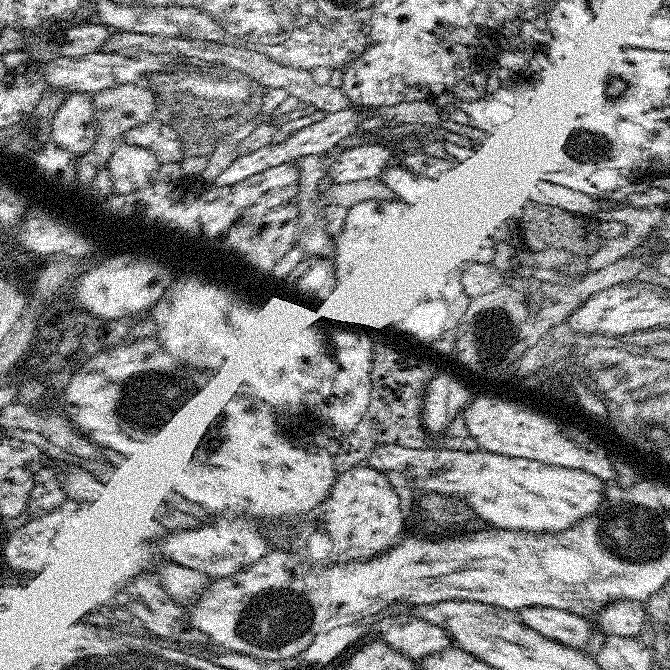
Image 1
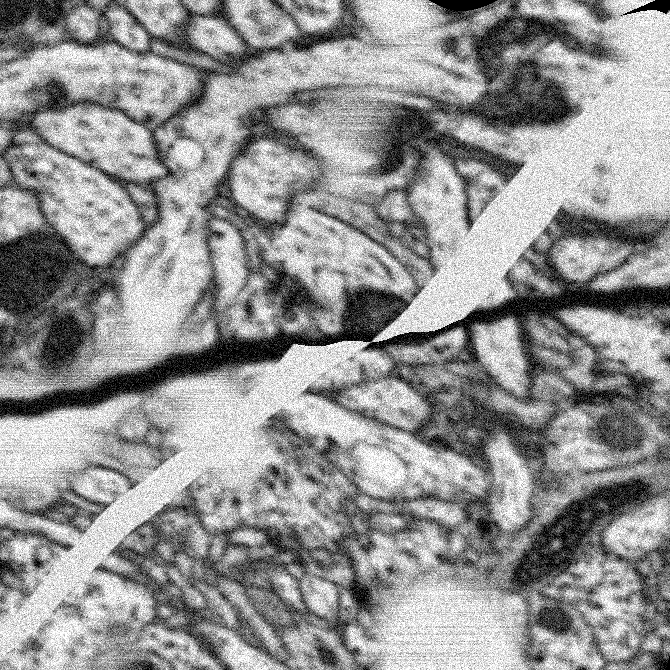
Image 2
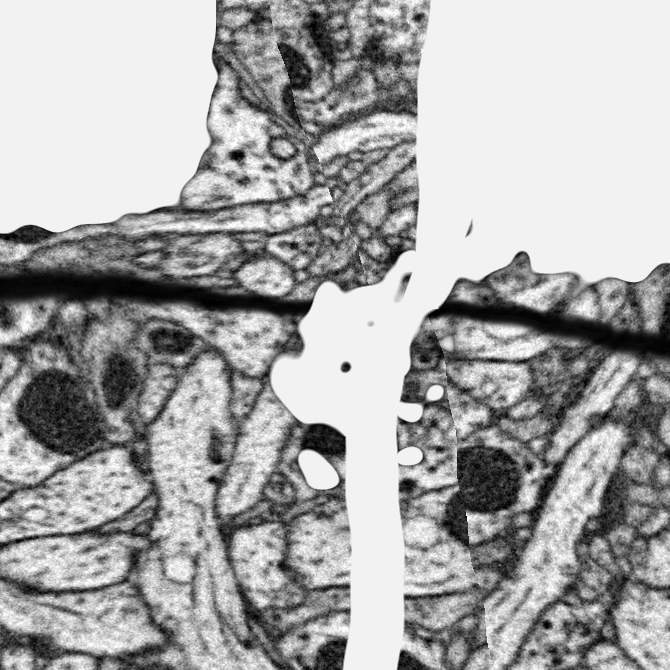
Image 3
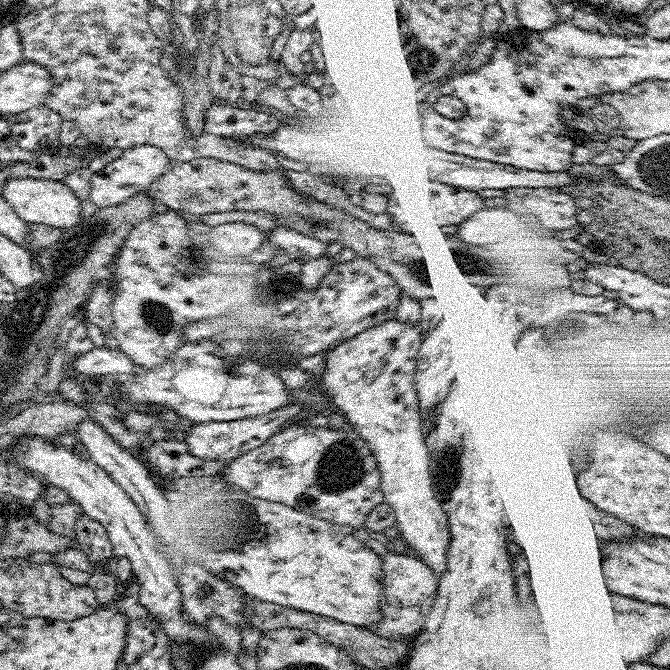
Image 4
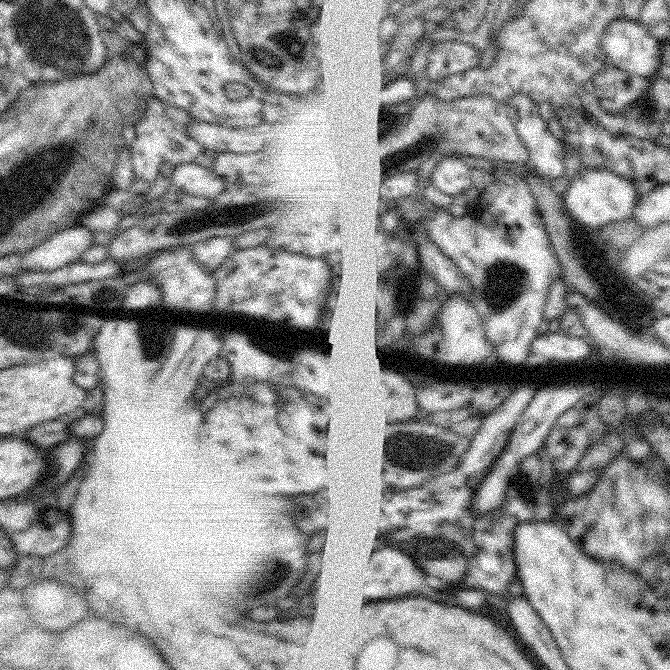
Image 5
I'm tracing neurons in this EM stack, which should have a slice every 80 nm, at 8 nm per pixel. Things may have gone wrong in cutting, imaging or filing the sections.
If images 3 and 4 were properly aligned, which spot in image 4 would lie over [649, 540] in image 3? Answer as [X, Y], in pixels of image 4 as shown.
[78, 579]

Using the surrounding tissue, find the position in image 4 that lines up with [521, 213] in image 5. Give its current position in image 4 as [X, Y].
[141, 247]

